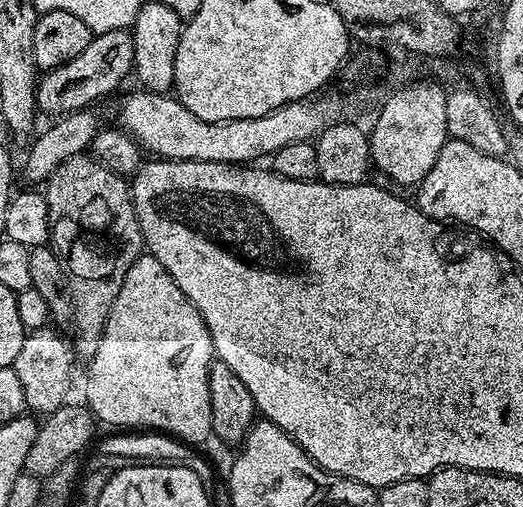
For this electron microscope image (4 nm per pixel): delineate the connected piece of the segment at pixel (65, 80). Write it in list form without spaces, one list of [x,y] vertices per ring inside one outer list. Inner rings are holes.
[[[128,28],[113,29],[109,33],[95,35],[65,65],[55,67],[52,71],[42,72],[35,88],[35,102],[40,112],[48,111],[51,117],[59,117],[64,113],[81,111],[90,108],[91,103],[106,97],[115,91],[135,70],[135,36]]]

